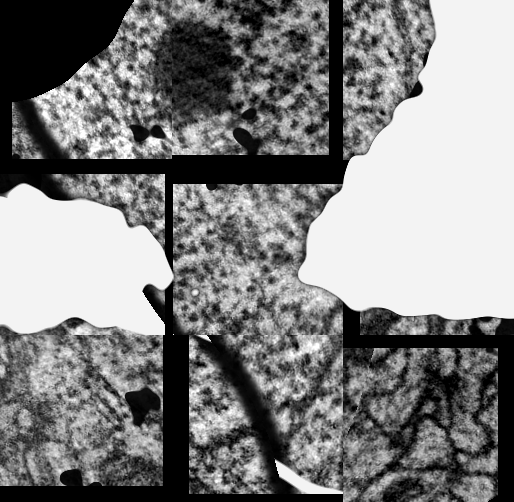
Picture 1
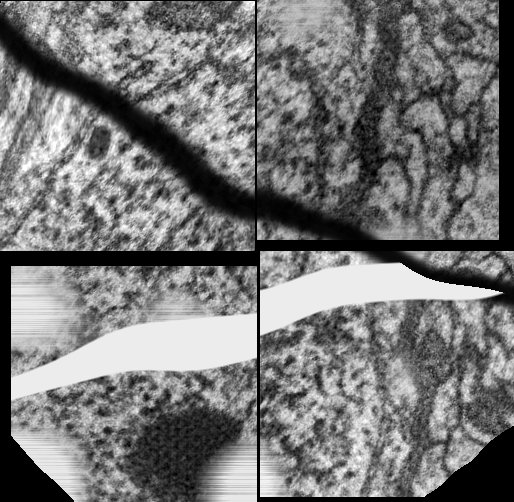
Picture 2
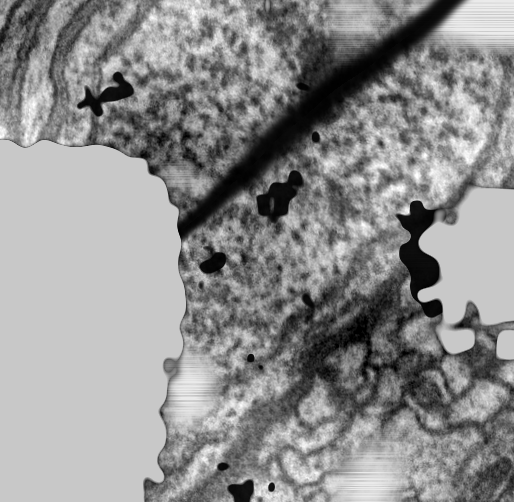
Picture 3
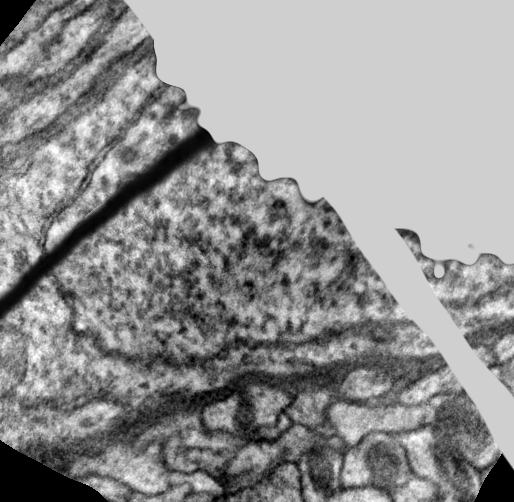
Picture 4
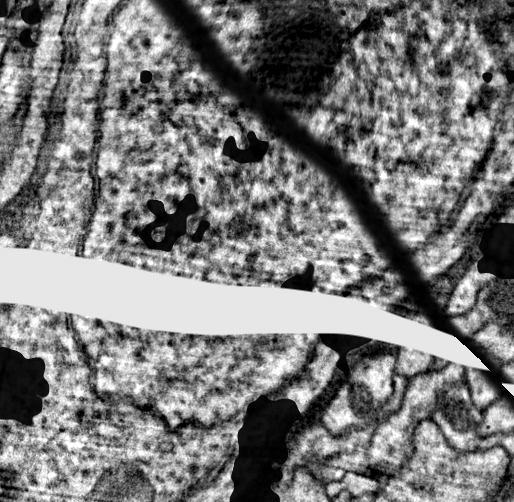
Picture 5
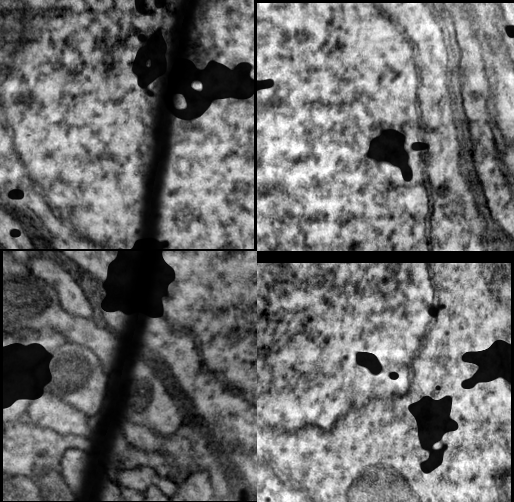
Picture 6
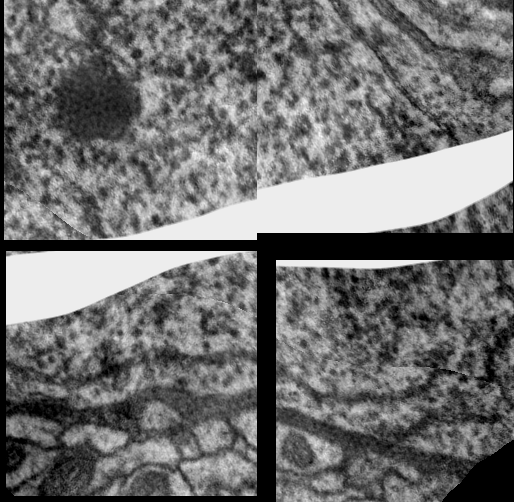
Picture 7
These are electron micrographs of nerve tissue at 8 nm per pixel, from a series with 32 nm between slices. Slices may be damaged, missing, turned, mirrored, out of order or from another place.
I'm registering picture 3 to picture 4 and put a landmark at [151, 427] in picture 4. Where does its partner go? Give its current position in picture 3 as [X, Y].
[260, 450]

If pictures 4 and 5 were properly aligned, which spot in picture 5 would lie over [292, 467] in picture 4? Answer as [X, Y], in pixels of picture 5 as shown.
[427, 424]

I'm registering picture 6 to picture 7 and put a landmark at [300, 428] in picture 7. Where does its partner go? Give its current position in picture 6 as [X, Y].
[158, 381]

